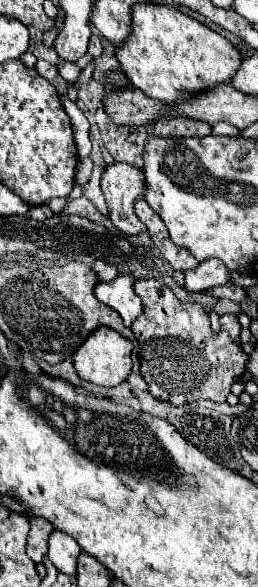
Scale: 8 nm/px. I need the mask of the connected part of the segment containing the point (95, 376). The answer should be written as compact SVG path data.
M100 327L100 329L94 329L88 335L88 339L84 341L84 345L80 345L80 349L74 353L74 369L84 381L90 381L90 383L102 385L102 387L116 387L122 381L126 381L126 377L132 371L130 353L132 353L130 339L122 337L114 329Z

